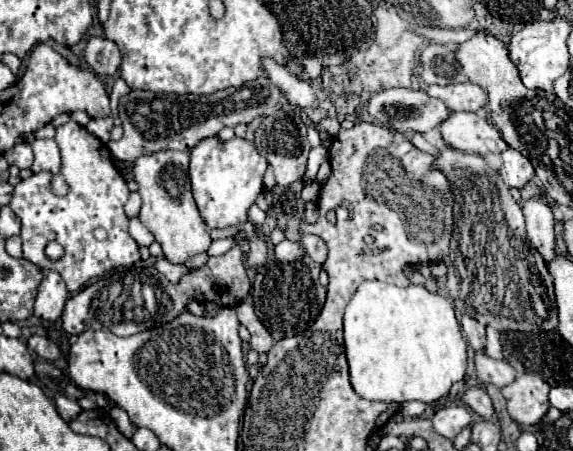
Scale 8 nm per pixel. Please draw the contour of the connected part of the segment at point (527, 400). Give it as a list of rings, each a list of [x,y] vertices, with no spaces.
[[[521,374],[521,376],[517,376],[509,386],[503,386],[503,388],[501,388],[501,392],[503,392],[505,400],[507,400],[509,416],[511,416],[517,424],[521,424],[521,426],[533,426],[533,424],[537,424],[537,422],[545,416],[545,412],[547,412],[549,406],[551,406],[551,404],[549,404],[549,398],[547,398],[549,390],[551,390],[551,386],[549,386],[539,374]]]

